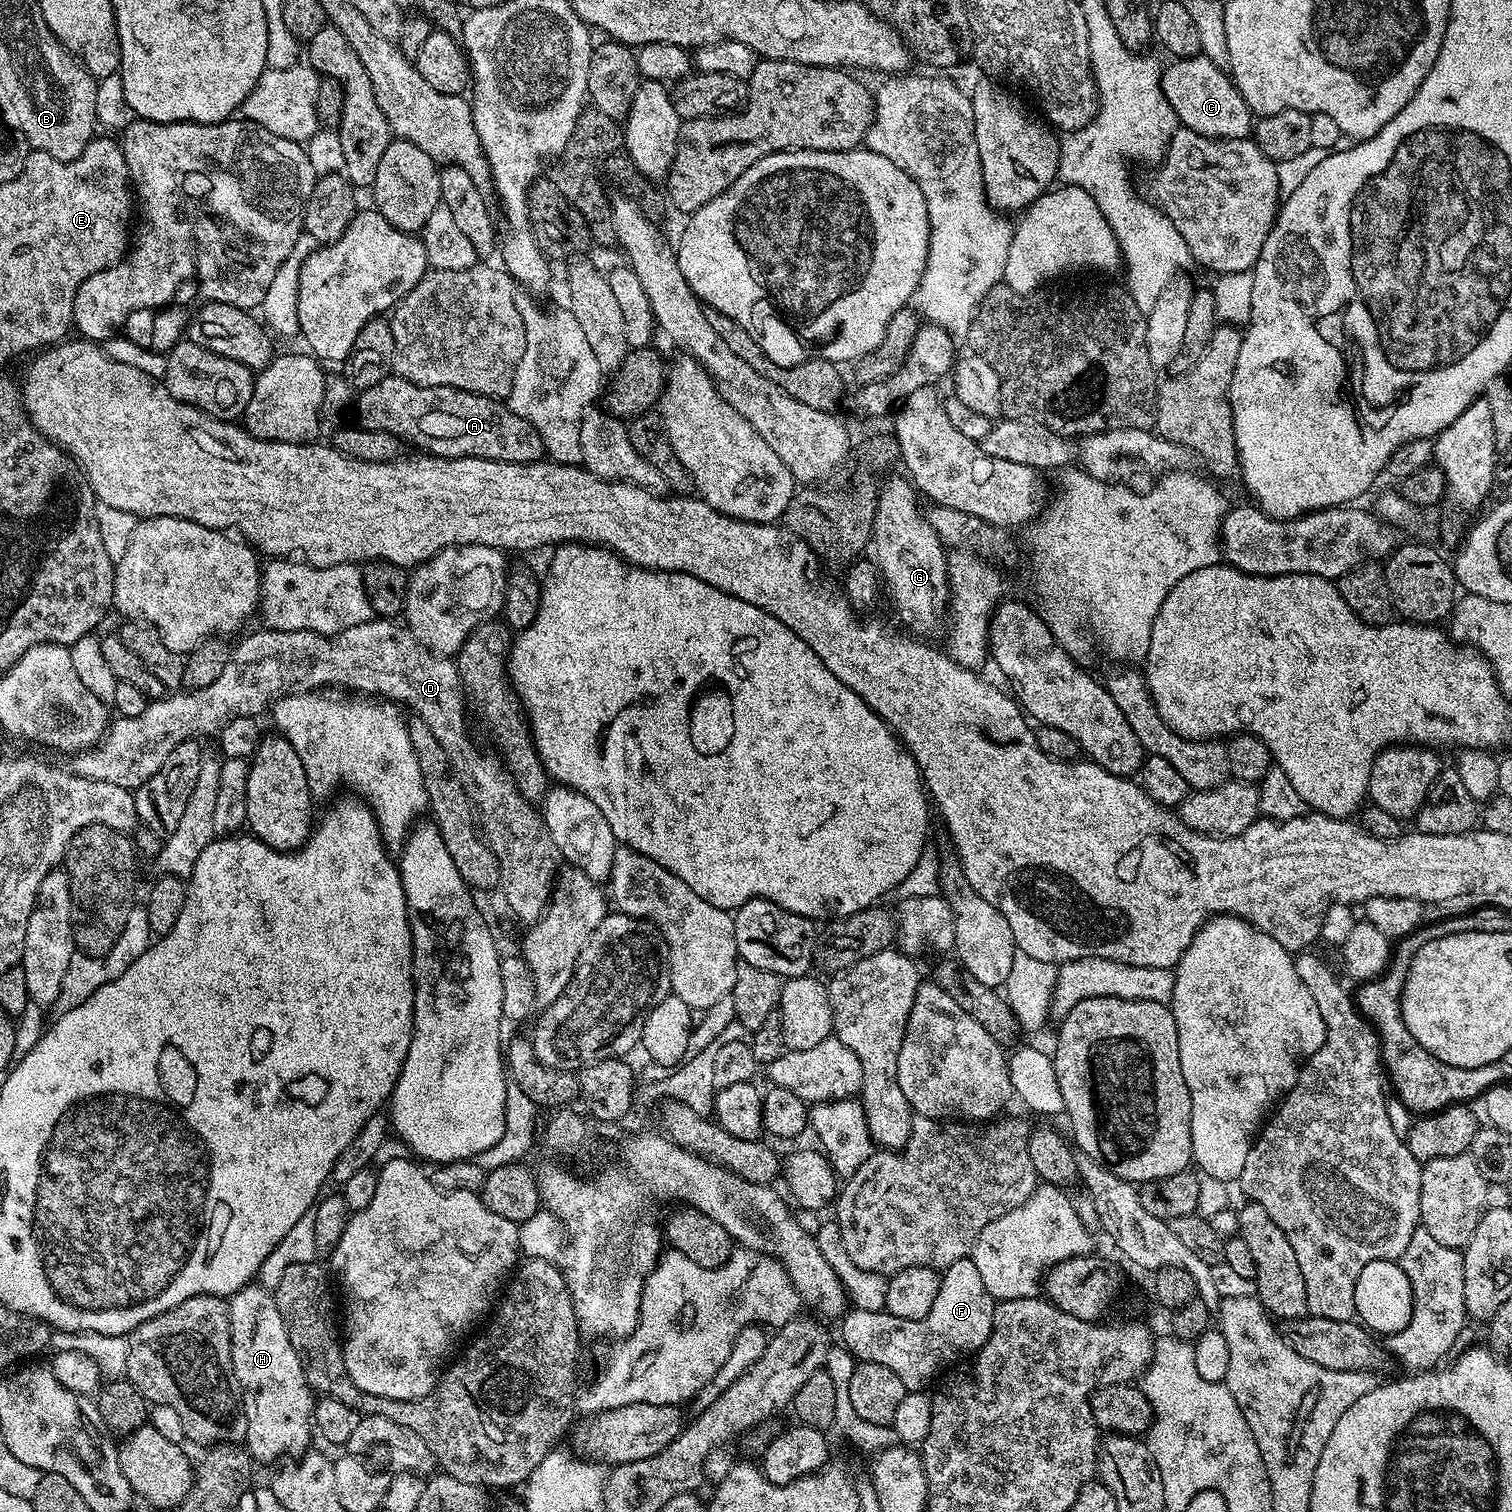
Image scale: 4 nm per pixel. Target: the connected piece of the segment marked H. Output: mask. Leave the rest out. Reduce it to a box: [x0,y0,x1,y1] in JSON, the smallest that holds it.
[226,1282,314,1464]

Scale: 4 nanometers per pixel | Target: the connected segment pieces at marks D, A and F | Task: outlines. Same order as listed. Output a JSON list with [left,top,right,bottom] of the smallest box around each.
[[71,618,562,922],[354,374,546,464],[840,1258,996,1390]]

